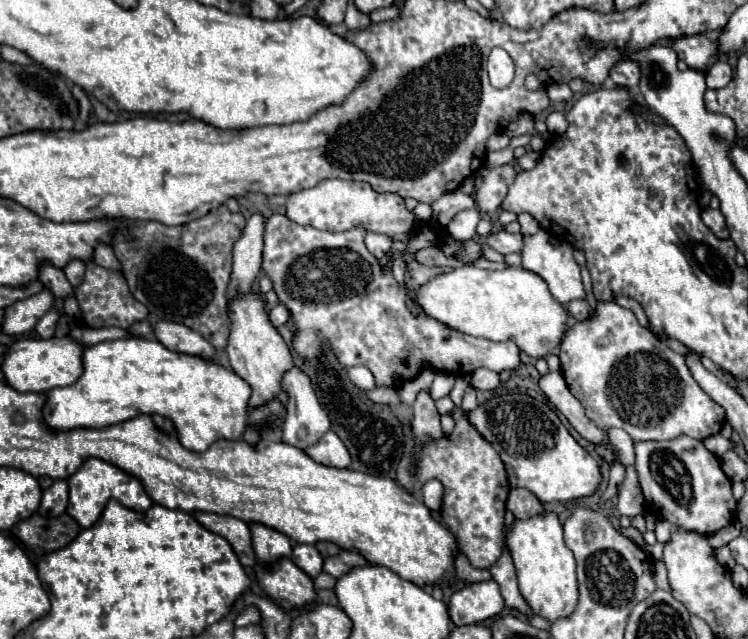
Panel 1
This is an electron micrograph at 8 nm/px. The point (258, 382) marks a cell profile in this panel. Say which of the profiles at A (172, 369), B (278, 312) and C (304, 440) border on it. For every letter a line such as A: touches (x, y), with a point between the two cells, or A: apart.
A: touches (249, 398)
B: touches (271, 322)
C: touches (287, 396)

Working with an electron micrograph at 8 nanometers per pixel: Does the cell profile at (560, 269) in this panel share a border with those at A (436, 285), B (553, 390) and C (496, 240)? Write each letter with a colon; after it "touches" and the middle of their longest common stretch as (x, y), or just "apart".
A: touches (545, 283)
B: apart
C: touches (522, 243)

